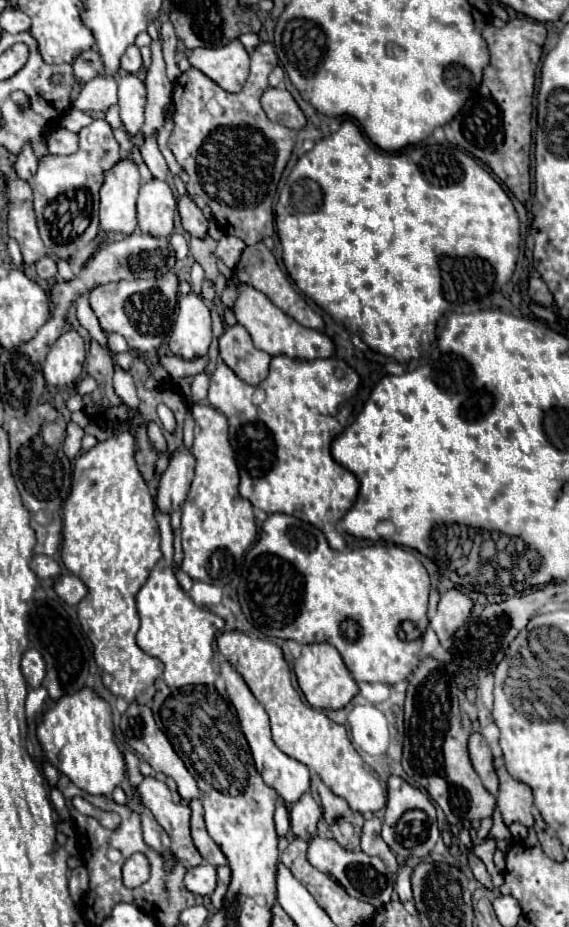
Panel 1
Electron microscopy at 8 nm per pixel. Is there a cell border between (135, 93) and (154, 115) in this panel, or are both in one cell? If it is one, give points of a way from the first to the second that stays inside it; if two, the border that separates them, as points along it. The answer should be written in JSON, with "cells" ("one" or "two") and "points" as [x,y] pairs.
{"cells":"two","points":[[128,157],[131,152],[136,151],[136,146],[133,144],[132,139],[142,134],[142,127],[145,123],[146,83],[144,78]]}

